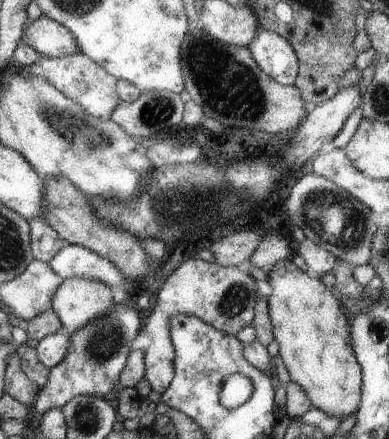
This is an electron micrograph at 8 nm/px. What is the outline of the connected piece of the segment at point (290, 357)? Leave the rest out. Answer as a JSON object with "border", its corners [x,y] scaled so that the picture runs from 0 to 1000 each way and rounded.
{"border":[[[748,588],[692,620],[702,658],[684,679],[702,763],[746,863],[766,872],[810,929],[882,954],[913,943],[931,897],[931,841],[902,781],[897,718],[879,688],[820,631],[758,613]]]}

